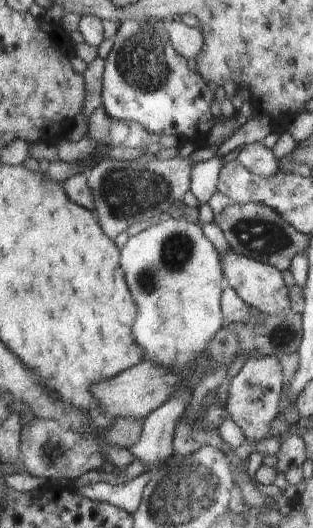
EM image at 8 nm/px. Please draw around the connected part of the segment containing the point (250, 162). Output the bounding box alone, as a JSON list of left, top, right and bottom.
[235,142,279,178]

